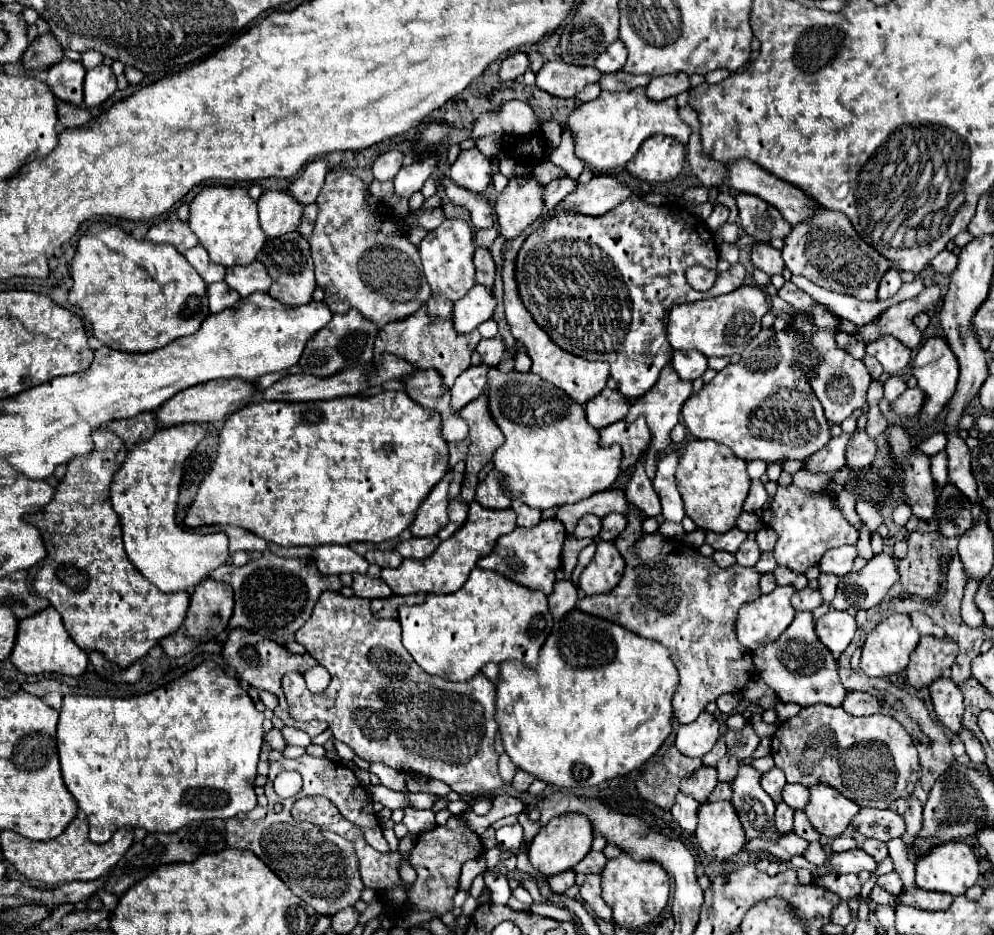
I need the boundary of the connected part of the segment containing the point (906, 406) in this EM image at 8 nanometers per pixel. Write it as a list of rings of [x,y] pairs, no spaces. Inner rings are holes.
[[[914,387],[914,389],[906,389],[894,403],[890,403],[890,411],[896,415],[916,417],[920,413],[922,403],[924,403],[924,393],[920,393],[920,389]]]

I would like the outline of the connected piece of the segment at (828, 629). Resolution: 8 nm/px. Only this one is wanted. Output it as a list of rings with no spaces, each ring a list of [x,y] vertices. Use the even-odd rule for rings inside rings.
[[[830,609],[826,615],[816,619],[816,627],[814,627],[818,639],[822,641],[824,647],[832,651],[834,657],[840,657],[842,651],[850,645],[856,629],[858,625],[854,615],[836,609]]]

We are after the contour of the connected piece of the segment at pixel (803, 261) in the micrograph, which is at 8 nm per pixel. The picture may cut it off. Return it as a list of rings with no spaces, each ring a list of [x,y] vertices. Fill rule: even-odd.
[[[816,207],[814,215],[794,225],[784,237],[782,259],[794,275],[802,275],[812,283],[832,289],[834,293],[848,293],[860,301],[874,301],[876,289],[892,261],[872,249],[852,227],[850,219],[840,211]]]

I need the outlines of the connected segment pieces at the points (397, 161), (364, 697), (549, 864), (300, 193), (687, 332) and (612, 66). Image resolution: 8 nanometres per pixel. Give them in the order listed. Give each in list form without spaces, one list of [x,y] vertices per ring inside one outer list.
[[[386,151],[386,153],[378,155],[376,161],[372,163],[372,173],[374,173],[374,179],[388,181],[388,179],[396,177],[400,167],[402,167],[402,153],[400,151]]]
[[[324,591],[320,595],[320,599],[314,605],[314,611],[312,611],[310,619],[296,631],[296,641],[306,647],[306,651],[330,673],[332,679],[330,679],[330,685],[324,691],[312,693],[307,688],[303,674],[298,672],[286,673],[281,684],[284,695],[286,695],[286,701],[288,701],[288,713],[290,713],[292,719],[296,719],[296,721],[312,721],[312,719],[326,721],[328,729],[334,733],[334,739],[346,743],[358,757],[362,757],[366,761],[382,761],[384,765],[388,765],[396,771],[404,771],[404,773],[414,771],[418,775],[444,781],[452,791],[462,793],[466,797],[476,797],[476,795],[482,795],[482,793],[486,795],[488,791],[498,791],[504,785],[504,781],[502,781],[502,777],[498,775],[498,769],[496,769],[498,755],[494,751],[494,737],[498,733],[498,725],[496,725],[496,719],[494,719],[496,685],[486,675],[476,673],[476,677],[472,677],[472,681],[454,683],[454,681],[446,681],[442,677],[434,677],[434,675],[424,673],[424,669],[420,669],[420,665],[416,665],[416,661],[412,661],[412,657],[408,657],[408,651],[404,649],[404,645],[400,645],[400,623],[396,619],[376,619],[370,613],[370,601],[360,599],[356,595],[354,597],[344,597],[338,591]]]
[[[582,813],[560,815],[556,819],[552,819],[548,825],[544,825],[540,829],[540,833],[532,839],[532,843],[528,845],[528,857],[538,871],[542,871],[546,877],[550,877],[550,875],[568,871],[576,863],[580,863],[580,859],[590,851],[592,839],[594,839],[594,831],[592,831],[592,823],[586,815],[582,815]]]
[[[316,159],[306,165],[306,169],[292,181],[290,193],[300,201],[302,205],[316,203],[316,197],[324,185],[324,177],[328,175],[330,167],[326,159]]]
[[[742,285],[728,295],[700,299],[692,303],[674,305],[668,313],[668,343],[672,349],[690,351],[696,349],[706,357],[724,357],[724,355],[740,355],[748,343],[758,335],[760,319],[768,311],[766,293],[756,285]]]
[[[618,39],[612,45],[608,45],[608,49],[604,53],[600,53],[596,57],[594,67],[600,73],[616,73],[624,67],[624,63],[626,63],[626,49],[624,49],[624,43]]]

